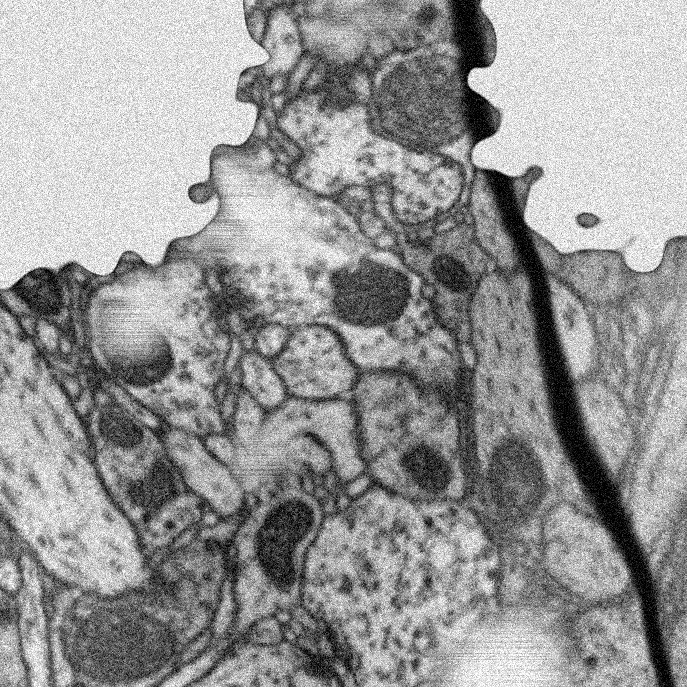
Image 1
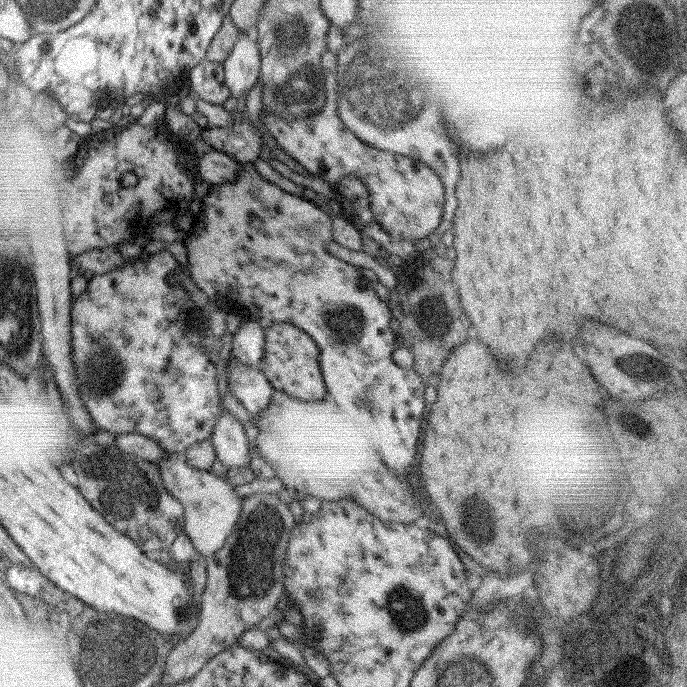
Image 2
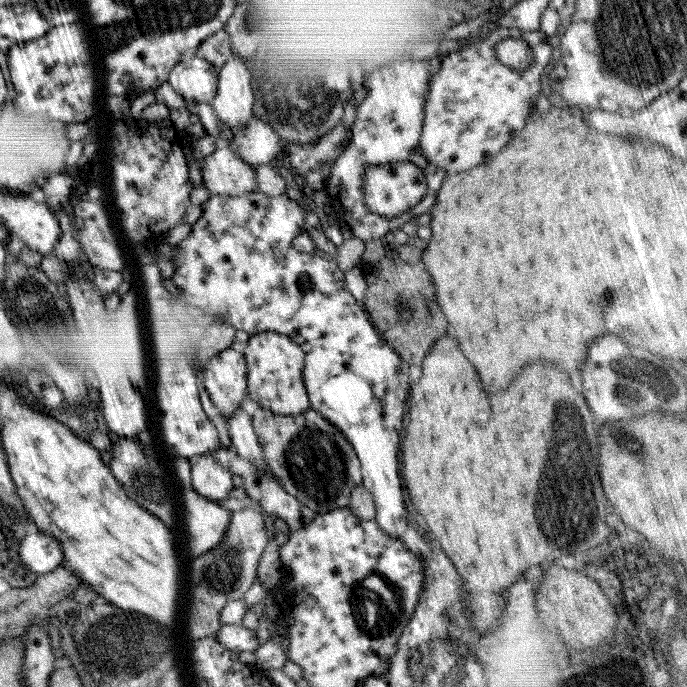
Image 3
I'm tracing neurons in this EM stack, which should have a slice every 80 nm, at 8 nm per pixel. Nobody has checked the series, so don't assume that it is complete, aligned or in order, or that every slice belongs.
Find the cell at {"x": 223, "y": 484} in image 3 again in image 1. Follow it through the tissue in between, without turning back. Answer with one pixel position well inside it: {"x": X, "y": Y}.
{"x": 249, "y": 416}

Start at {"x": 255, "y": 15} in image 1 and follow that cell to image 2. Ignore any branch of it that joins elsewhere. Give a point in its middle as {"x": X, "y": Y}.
{"x": 223, "y": 43}

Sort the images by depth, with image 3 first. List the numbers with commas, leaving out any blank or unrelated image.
3, 2, 1

